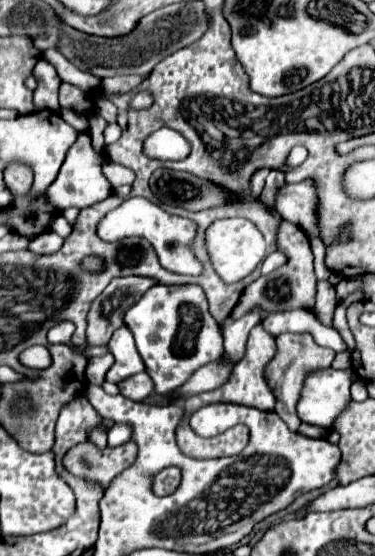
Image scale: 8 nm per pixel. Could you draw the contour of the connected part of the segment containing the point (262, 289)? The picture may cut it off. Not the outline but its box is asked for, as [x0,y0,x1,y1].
[231,222,317,320]

